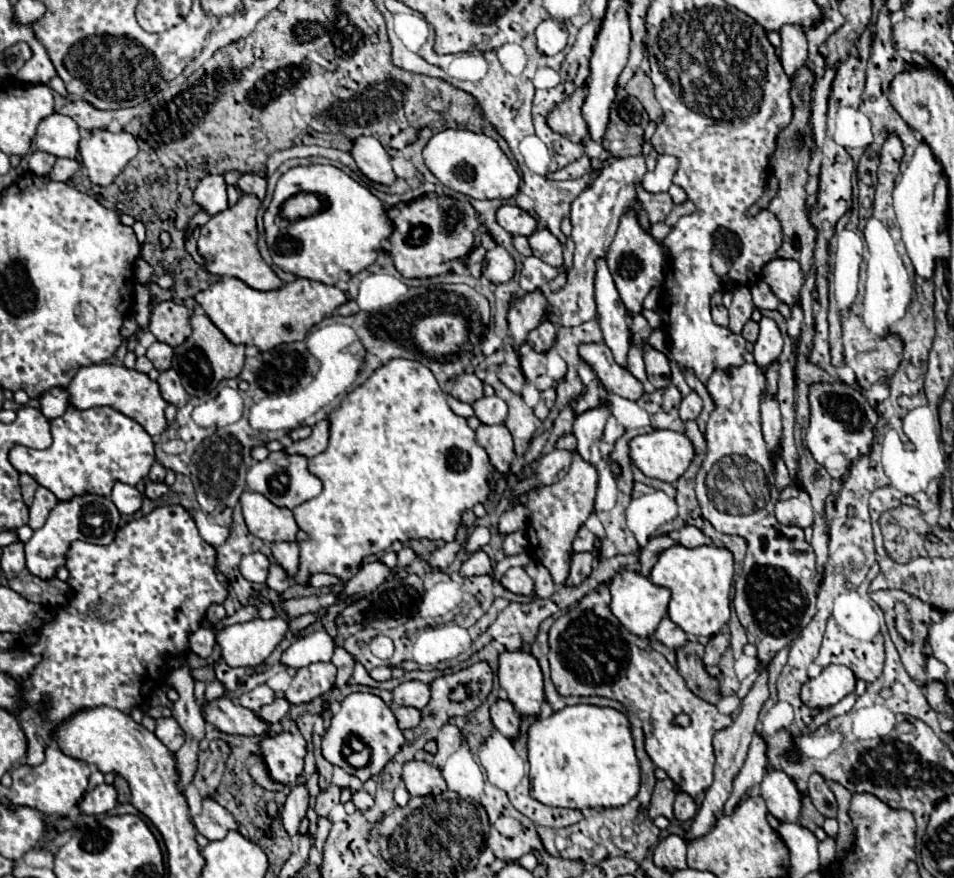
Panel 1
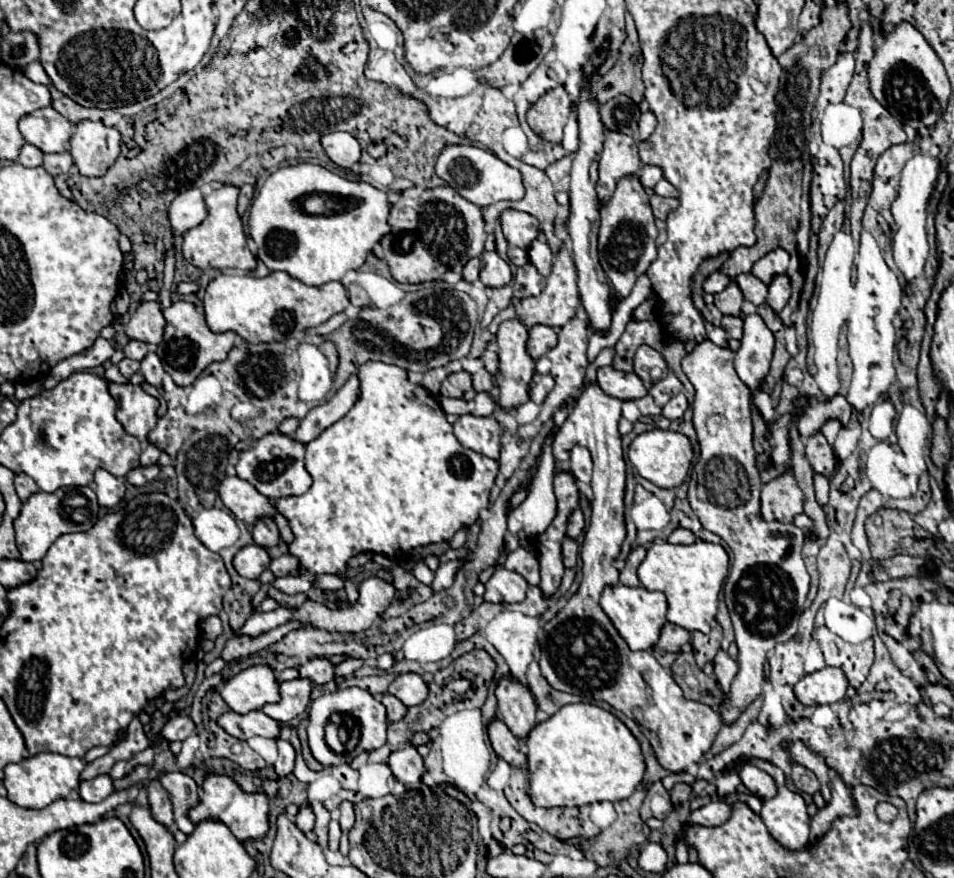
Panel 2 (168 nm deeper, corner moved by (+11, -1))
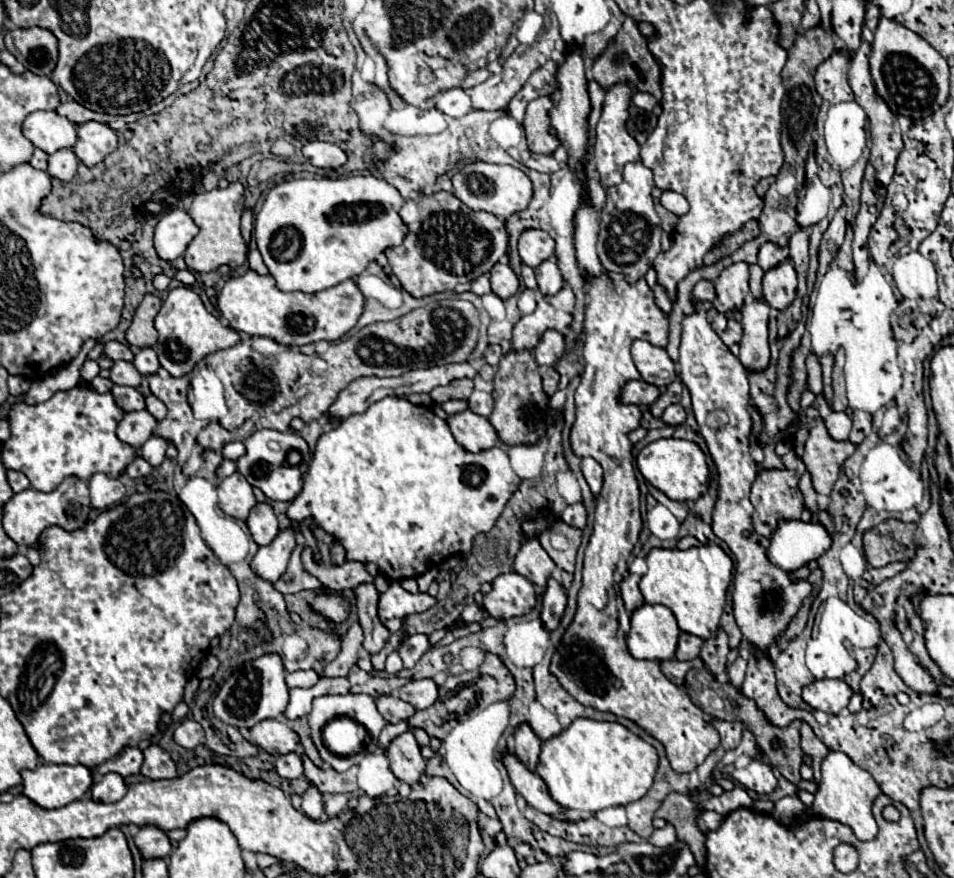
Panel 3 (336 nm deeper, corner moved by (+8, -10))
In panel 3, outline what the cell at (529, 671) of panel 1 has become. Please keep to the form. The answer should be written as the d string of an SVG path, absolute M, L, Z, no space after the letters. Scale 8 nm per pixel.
M519 724L515 730L515 754L533 772L539 760L539 750L541 750L541 738L531 730L529 724Z

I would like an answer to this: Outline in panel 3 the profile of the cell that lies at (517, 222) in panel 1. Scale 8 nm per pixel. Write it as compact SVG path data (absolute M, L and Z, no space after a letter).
M527 228L519 236L519 256L521 256L523 264L527 264L531 268L535 268L543 260L547 260L553 254L553 248L555 248L553 238L543 230Z

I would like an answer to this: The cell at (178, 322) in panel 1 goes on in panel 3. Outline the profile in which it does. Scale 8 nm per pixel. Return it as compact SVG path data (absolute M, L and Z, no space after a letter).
M147 294L141 306L137 308L133 316L133 324L127 330L127 342L133 348L149 348L157 342L157 330L155 330L155 316L161 308L161 300L157 296Z

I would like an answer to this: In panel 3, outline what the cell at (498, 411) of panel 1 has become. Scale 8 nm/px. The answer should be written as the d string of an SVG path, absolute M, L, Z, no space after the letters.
M473 390L473 394L469 396L469 408L479 414L479 416L489 416L493 412L493 396L481 390Z

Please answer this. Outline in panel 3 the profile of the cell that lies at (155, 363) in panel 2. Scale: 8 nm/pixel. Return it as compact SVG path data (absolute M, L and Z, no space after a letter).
M143 348L143 350L137 350L135 352L135 360L133 360L135 368L139 370L141 376L151 376L151 374L157 374L159 372L159 360L157 360L157 354L153 348Z

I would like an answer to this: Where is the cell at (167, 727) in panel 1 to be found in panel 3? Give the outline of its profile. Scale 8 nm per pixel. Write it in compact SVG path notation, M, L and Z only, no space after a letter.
M185 718L175 726L175 736L173 738L183 748L195 748L195 746L203 744L203 728L195 720Z

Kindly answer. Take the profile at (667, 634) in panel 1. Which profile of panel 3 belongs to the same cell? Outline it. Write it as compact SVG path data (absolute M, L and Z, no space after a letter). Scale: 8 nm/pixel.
M681 632L679 636L679 642L677 642L677 650L675 650L675 658L677 660L693 660L699 656L699 650L701 650L701 644L703 640L693 636L693 634L687 634L687 632Z

